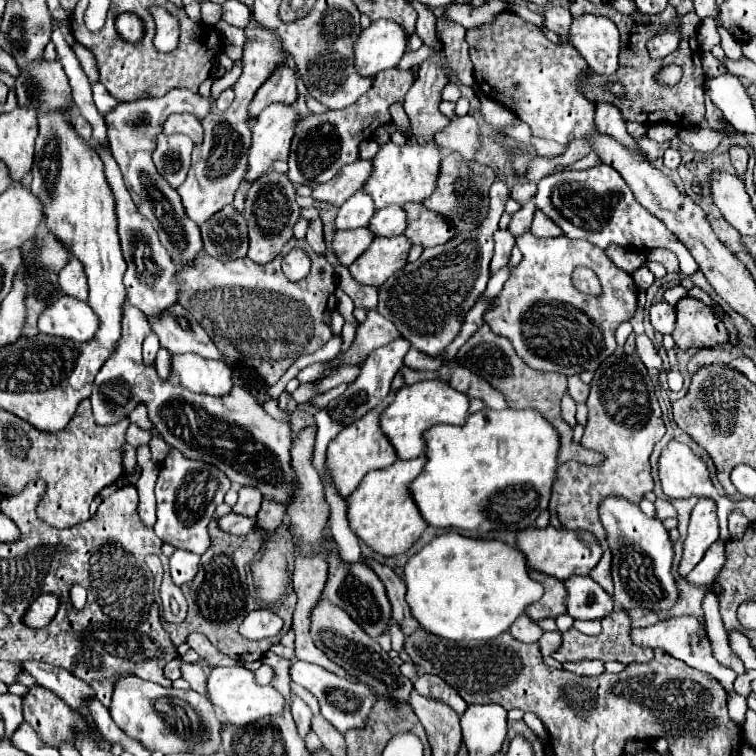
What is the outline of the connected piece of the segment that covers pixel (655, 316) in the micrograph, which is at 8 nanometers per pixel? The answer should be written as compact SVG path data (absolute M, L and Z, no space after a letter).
M665 301L655 303L649 311L649 319L651 319L651 325L657 333L669 335L675 329L675 307L671 307Z

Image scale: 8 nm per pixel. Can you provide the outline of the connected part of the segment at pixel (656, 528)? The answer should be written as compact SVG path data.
M605 497L599 503L599 519L607 533L607 543L613 553L611 577L613 577L613 599L623 609L649 609L669 611L677 599L677 587L671 575L673 547L667 529L661 521L641 513L641 509L625 497Z

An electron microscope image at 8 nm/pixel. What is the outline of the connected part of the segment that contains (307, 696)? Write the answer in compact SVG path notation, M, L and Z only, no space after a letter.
M291 683L291 691L293 691L293 695L299 695L299 697L301 697L309 707L311 707L313 715L319 715L319 703L317 703L317 699L315 699L307 689L303 689L303 687Z

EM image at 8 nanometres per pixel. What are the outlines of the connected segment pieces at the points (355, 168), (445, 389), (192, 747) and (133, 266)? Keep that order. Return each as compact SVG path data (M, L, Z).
M355 161L341 169L331 181L321 183L313 189L311 197L315 201L325 201L335 207L341 207L353 193L357 193L363 187L363 181L367 179L367 173L371 173L371 161Z
M419 381L413 385L403 385L395 393L395 399L379 415L379 427L393 445L399 459L415 459L423 455L423 429L429 429L437 423L463 425L469 415L467 409L469 399L463 393L451 389L447 381Z
M123 675L115 681L113 701L109 713L119 729L129 737L141 741L149 751L161 753L197 753L215 755L221 745L223 723L217 719L211 701L197 691L165 689L157 683L139 679L135 675Z
M95 147L95 151L99 153L103 167L105 167L105 179L111 185L113 197L115 197L115 213L117 213L117 225L119 225L119 239L121 239L121 249L127 261L127 273L125 273L125 287L127 287L127 301L131 305L135 305L137 309L141 309L143 313L151 315L151 313L161 313L161 309L171 307L173 303L177 303L175 293L179 289L175 289L175 263L171 261L167 249L159 243L159 235L155 231L155 227L151 225L151 221L147 221L147 217L143 217L127 187L125 181L119 173L119 167L115 165L115 159L111 155L111 151L107 147Z

